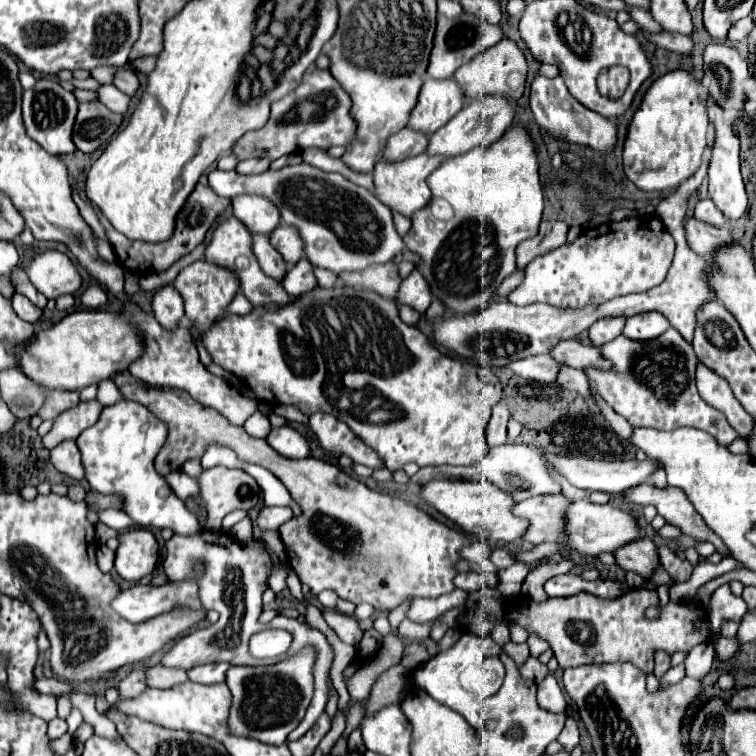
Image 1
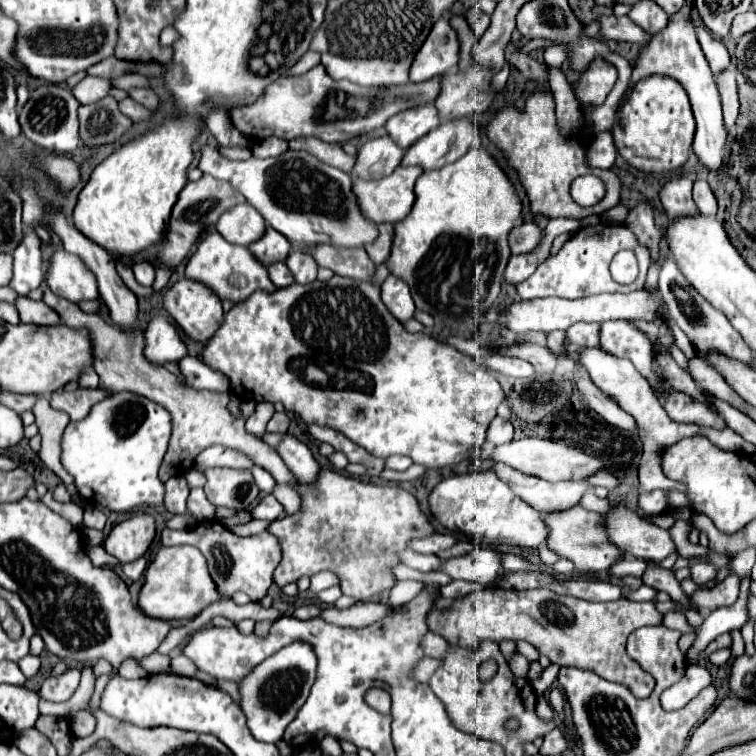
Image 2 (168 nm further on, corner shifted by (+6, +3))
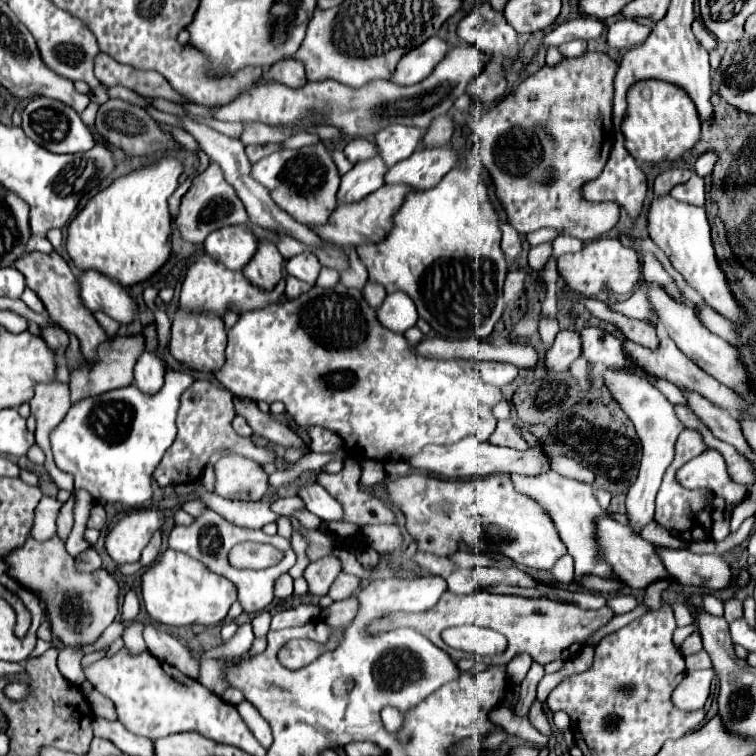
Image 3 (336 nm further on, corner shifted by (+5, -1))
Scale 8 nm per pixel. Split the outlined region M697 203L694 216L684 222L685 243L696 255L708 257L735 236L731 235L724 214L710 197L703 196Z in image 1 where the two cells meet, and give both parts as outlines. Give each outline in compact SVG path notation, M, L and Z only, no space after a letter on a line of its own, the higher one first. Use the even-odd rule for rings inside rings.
M703 196L697 203L693 217L697 217L699 220L712 225L727 224L724 214L716 207L710 197Z
M697 217L685 219L685 243L696 255L708 257L722 244L732 241L735 237L728 230L728 225L712 225L699 220Z

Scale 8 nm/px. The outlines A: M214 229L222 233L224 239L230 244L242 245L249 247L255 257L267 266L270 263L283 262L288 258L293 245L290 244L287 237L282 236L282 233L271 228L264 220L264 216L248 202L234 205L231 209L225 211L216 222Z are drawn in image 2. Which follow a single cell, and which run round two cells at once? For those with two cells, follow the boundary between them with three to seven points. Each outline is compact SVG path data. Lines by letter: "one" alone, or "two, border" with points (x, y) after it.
A: two, border (268, 225), (263, 235), (248, 246)

